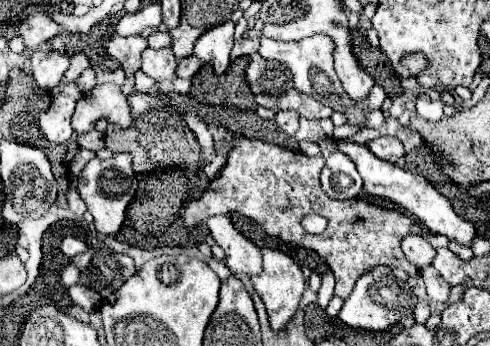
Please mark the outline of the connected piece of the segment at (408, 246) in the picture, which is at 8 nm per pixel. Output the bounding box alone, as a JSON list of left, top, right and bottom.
[400,236,436,268]

